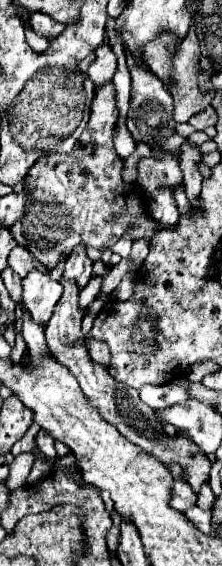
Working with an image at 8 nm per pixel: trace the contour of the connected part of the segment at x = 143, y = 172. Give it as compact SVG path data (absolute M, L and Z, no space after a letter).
M174 156L164 160L142 158L138 162L138 184L146 192L154 192L158 188L178 188L182 184L182 170Z

